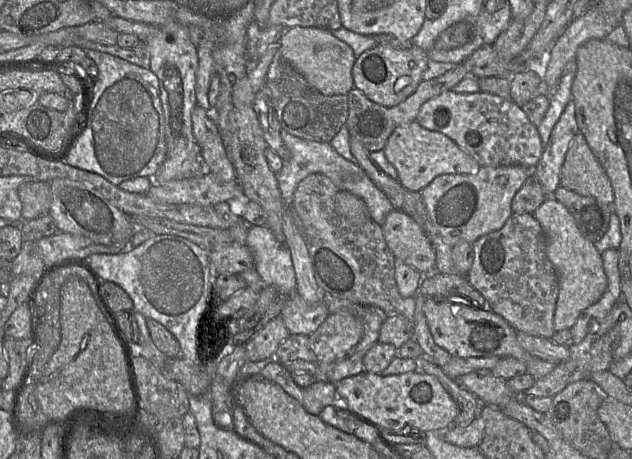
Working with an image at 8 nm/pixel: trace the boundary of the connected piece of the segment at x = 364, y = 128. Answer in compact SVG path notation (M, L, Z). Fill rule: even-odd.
M464 62L455 65L455 67L445 74L430 80L423 80L415 92L406 100L394 107L385 107L371 101L361 90L352 88L347 96L349 103L349 115L346 121L351 137L361 141L369 152L384 150L387 140L391 133L399 125L416 121L421 106L428 100L451 90L462 79L469 75Z

